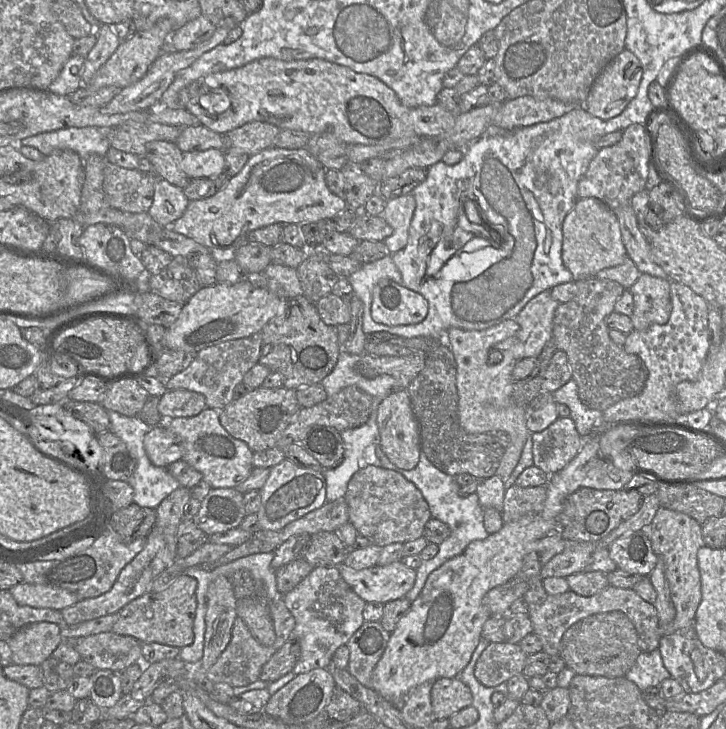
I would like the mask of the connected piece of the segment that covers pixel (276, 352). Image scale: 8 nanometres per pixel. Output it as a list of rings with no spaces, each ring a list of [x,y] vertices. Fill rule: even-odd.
[[[304,295],[291,299],[282,299],[281,309],[267,322],[260,331],[262,342],[258,363],[269,368],[270,372],[279,373],[283,386],[298,390],[305,386],[320,384],[335,367],[341,352],[336,326],[326,324],[319,316],[315,303]]]

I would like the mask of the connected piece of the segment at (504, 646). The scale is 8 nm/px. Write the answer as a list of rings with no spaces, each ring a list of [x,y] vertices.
[[[489,643],[476,662],[475,677],[487,687],[507,682],[523,672],[527,656],[518,643]]]

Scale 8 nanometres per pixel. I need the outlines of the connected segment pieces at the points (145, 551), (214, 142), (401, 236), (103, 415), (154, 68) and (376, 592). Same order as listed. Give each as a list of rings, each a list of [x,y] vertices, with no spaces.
[[[154,525],[146,537],[144,548],[120,572],[113,586],[105,593],[77,601],[74,605],[61,610],[62,626],[76,625],[101,616],[118,613],[126,604],[149,591],[152,582],[161,574],[164,562],[165,539],[161,529]]]
[[[199,123],[195,126],[184,127],[174,143],[183,153],[211,148],[226,151],[226,136],[224,135]]]
[[[412,194],[386,200],[381,216],[393,229],[393,233],[384,240],[390,254],[396,253],[406,246],[415,207],[416,202]]]
[[[65,399],[63,408],[74,418],[87,424],[94,434],[101,434],[110,429],[108,410],[97,402]]]
[[[216,27],[215,32],[210,39],[192,50],[163,51],[140,80],[123,88],[109,103],[100,108],[101,112],[106,114],[119,114],[139,110],[148,110],[151,107],[159,106],[158,104],[163,93],[173,82],[177,73],[190,66],[204,53],[210,51],[217,45],[222,44],[230,29],[232,28]]]
[[[401,560],[386,566],[375,565],[361,570],[353,569],[344,563],[337,567],[344,581],[366,603],[381,602],[385,604],[389,601],[406,597],[406,594],[413,587],[417,575],[416,569],[406,566]]]

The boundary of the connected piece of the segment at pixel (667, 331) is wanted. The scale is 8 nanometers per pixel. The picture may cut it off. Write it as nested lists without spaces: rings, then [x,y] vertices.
[[[670,281],[671,314],[665,324],[653,324],[644,330],[633,330],[626,336],[624,350],[637,355],[647,369],[647,379],[642,391],[630,398],[623,399],[602,412],[602,424],[610,424],[625,419],[649,421],[681,421],[680,402],[676,395],[676,386],[682,381],[696,381],[709,354],[708,310],[706,300],[690,287]]]

